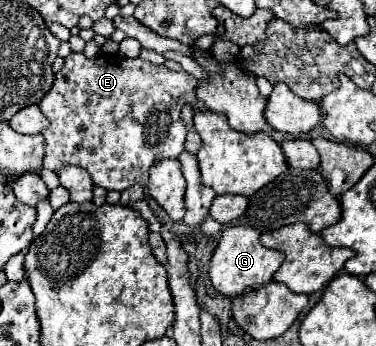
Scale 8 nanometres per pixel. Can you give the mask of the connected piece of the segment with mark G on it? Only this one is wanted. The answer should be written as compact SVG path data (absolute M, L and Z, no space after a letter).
M224 227L218 247L210 259L210 281L216 291L234 297L248 287L260 287L272 281L272 275L280 269L284 255L276 249L268 249L260 243L258 231L252 227Z

